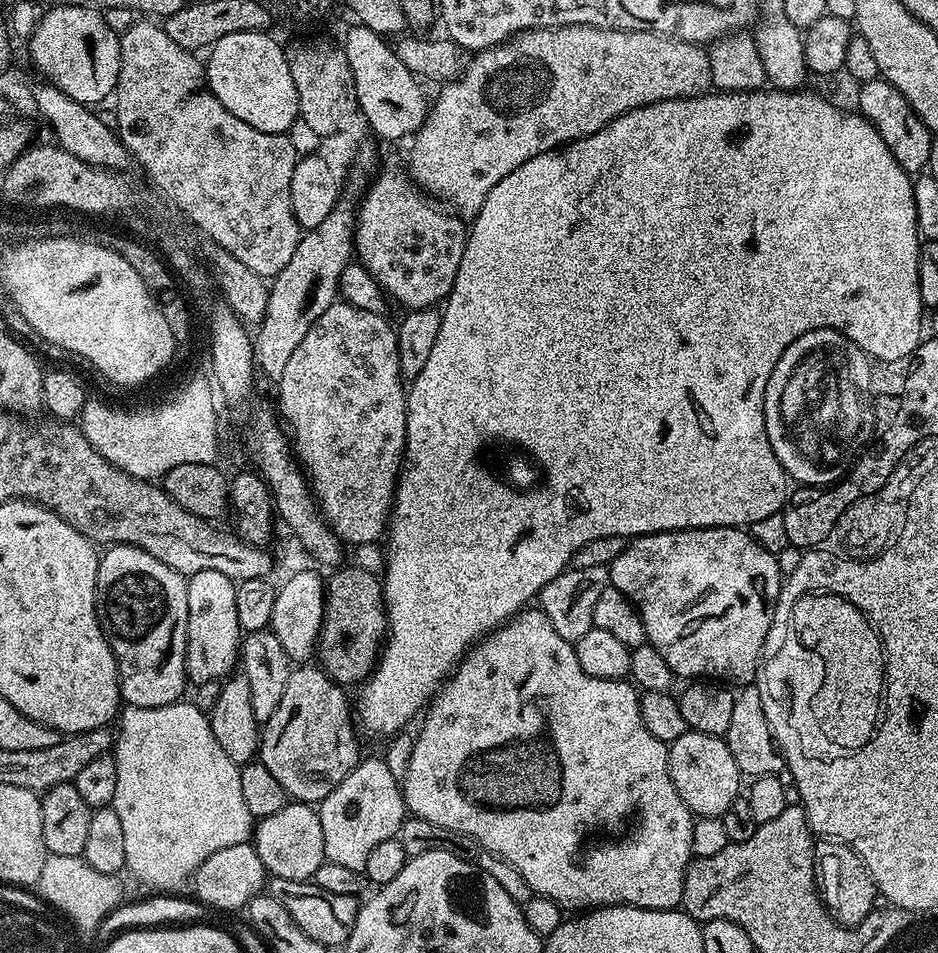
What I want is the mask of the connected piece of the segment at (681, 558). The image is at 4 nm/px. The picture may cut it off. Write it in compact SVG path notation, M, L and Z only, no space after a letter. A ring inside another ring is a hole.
M743 527L738 528L679 528L673 532L652 532L648 536L637 536L628 540L626 550L614 558L614 562L607 567L608 579L611 587L621 592L627 600L632 602L636 611L642 618L642 626L648 635L647 643L662 654L666 660L666 666L677 677L692 676L688 678L720 678L725 676L727 683L732 686L751 684L756 679L756 665L760 663L760 651L766 642L766 634L773 631L773 612L776 609L776 599L780 593L782 573L779 570L779 562L775 555L767 552L755 537Z

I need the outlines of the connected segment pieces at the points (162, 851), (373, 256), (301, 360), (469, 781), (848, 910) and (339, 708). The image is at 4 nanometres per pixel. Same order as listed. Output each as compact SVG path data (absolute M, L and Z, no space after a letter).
M177 702L174 704L167 704L166 706L154 706L153 708L130 708L125 707L122 715L119 717L118 725L120 724L120 732L118 728L118 739L114 744L114 755L116 757L116 765L118 766L118 786L114 790L114 798L112 799L111 807L118 814L118 819L122 822L122 835L126 842L126 868L130 873L133 872L138 879L144 884L149 884L150 887L156 888L152 890L159 890L164 894L175 893L178 889L183 886L184 883L191 881L196 875L198 866L202 866L202 862L206 862L206 858L210 858L210 854L218 854L218 850L226 850L226 846L234 846L235 844L247 844L249 843L250 837L254 832L254 817L250 814L250 810L246 810L246 801L242 798L242 778L240 777L240 768L234 763L230 762L230 758L226 758L226 753L223 752L222 746L218 746L218 738L214 738L214 730L212 729L211 719L196 704L184 704L185 702Z
M388 168L385 172L380 172L376 176L376 181L368 188L368 193L360 200L360 208L355 209L356 213L356 234L354 237L354 256L359 263L364 265L364 269L380 283L380 287L384 289L389 297L392 296L400 304L405 304L403 307L408 310L419 310L422 308L430 308L439 305L447 300L448 295L452 292L454 286L454 278L458 274L458 262L462 262L462 250L468 241L466 224L463 219L455 211L449 210L441 201L431 197L427 192L416 187L415 181L408 175L407 171L396 168Z
M343 302L331 304L326 314L306 330L306 338L290 354L290 362L286 362L286 370L282 370L278 381L278 412L314 485L320 514L341 541L351 546L375 545L379 541L376 539L387 533L396 502L396 483L404 463L408 394L406 381L400 375L396 330L393 321L386 317Z
M539 606L525 608L507 624L476 641L423 713L424 725L412 744L404 776L402 772L404 807L411 815L434 822L434 826L446 826L446 830L466 834L483 851L501 856L510 862L510 866L514 866L514 870L518 870L518 874L522 874L522 878L526 878L526 886L530 886L533 894L550 898L561 909L591 910L605 906L679 909L684 898L684 875L694 859L694 817L682 802L678 790L674 790L668 769L668 745L650 734L640 713L641 693L627 679L607 680L586 674L573 645L573 641L562 638L562 634L554 630L554 622L546 618Z
M821 839L814 848L814 875L819 895L832 919L845 926L862 923L878 904L878 889L872 872L854 849L839 840Z
M319 666L293 667L290 678L286 682L286 691L282 694L282 702L278 702L278 710L274 710L274 714L270 714L270 718L263 721L262 731L260 733L260 750L258 753L259 763L264 764L266 770L270 770L270 774L274 774L274 778L278 778L282 790L286 790L286 794L293 801L302 804L311 804L313 806L319 805L320 801L326 798L326 794L330 794L330 790L334 790L334 786L338 786L338 782L342 782L342 778L346 778L346 774L350 774L350 770L354 770L362 759L362 753L360 753L360 740L356 737L356 732L358 733L358 724L354 719L354 708L350 703L350 700L348 704L348 696L344 692L347 691L345 691L341 685L337 684L336 681L328 677L328 675L324 673L323 668Z

